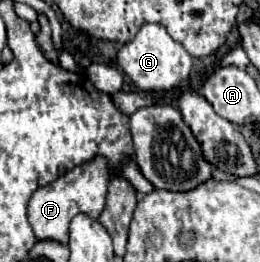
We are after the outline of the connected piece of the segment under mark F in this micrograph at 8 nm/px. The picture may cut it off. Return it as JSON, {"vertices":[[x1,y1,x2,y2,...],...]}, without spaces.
{"vertices":[[96,157,84,165,68,171,54,183,40,187,28,201,28,221,30,221,30,227,36,235,36,239,60,241,62,245,66,245,68,243,68,225,70,225,72,217,76,217,76,213,88,213,88,217,98,217,102,213,108,179,110,179,110,173,108,173,106,159]]}

